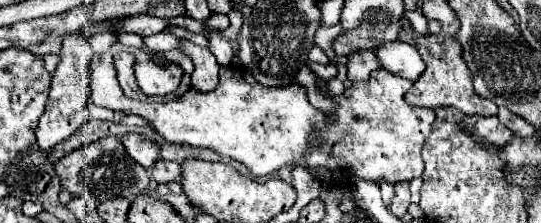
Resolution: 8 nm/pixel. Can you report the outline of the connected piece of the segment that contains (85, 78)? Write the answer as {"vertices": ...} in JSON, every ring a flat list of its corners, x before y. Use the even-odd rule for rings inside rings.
{"vertices":[[66,35,60,51,60,63,52,77,50,87,50,101,46,103,46,111,40,117,38,129,36,129,36,143,40,149,52,149,56,143,68,139,86,119,86,103,90,99,90,61,92,61,92,47,88,41,80,35]]}

